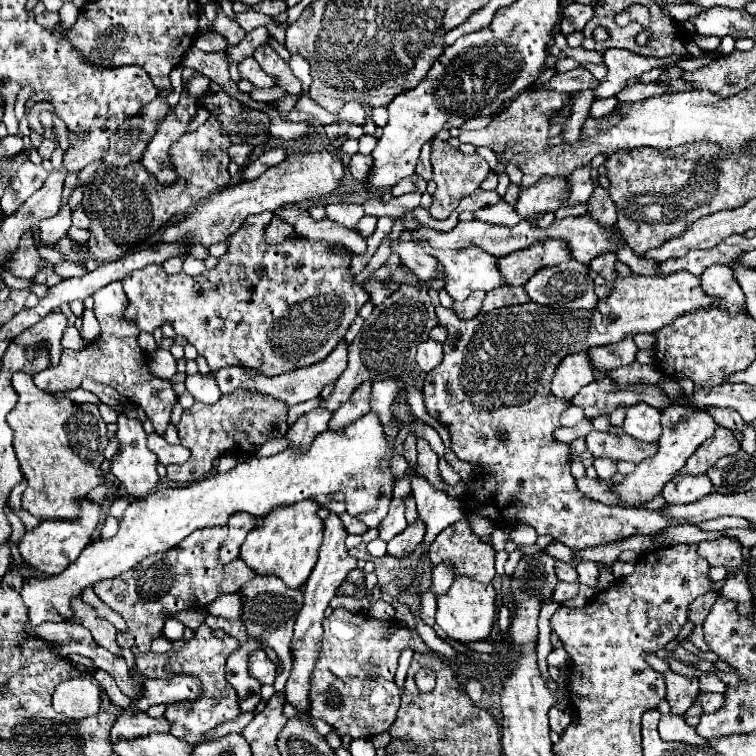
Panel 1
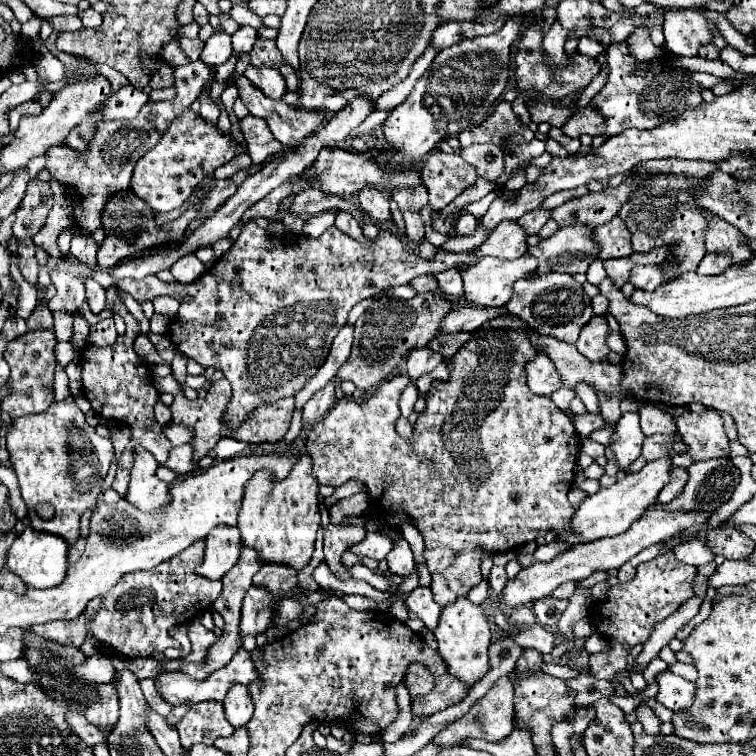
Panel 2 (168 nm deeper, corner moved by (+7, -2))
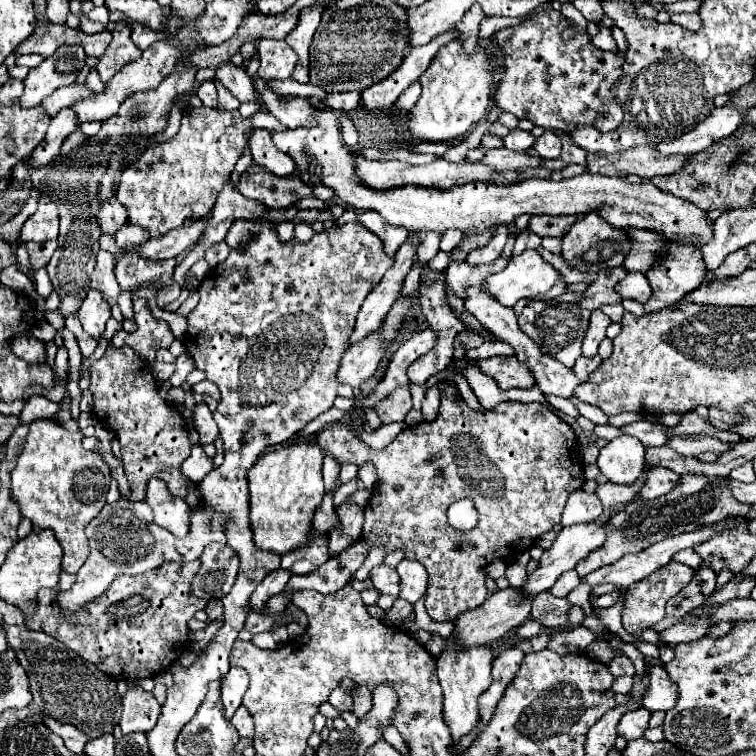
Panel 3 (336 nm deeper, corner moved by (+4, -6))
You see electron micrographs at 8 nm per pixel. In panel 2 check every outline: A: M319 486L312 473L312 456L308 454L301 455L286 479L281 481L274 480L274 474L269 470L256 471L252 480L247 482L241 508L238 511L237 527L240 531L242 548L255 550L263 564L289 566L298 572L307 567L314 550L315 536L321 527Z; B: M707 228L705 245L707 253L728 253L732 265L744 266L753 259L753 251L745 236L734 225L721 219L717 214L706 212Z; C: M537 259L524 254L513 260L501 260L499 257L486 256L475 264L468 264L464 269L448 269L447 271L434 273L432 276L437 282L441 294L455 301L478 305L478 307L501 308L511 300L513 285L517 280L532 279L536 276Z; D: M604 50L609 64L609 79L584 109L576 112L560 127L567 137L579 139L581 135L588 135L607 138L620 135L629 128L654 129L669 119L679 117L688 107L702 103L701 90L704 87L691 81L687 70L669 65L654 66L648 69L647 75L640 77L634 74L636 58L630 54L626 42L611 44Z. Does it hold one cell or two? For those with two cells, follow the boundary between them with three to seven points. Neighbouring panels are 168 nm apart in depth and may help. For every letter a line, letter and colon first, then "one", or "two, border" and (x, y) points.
A: one
B: one
C: two, border (458, 269), (462, 280), (462, 299)
D: one

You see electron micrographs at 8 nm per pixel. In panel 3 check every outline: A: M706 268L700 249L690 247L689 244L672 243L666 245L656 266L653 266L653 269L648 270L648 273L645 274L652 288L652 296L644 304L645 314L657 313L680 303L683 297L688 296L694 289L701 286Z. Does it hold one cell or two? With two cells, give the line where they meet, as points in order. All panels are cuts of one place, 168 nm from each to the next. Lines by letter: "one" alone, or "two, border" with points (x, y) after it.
A: one

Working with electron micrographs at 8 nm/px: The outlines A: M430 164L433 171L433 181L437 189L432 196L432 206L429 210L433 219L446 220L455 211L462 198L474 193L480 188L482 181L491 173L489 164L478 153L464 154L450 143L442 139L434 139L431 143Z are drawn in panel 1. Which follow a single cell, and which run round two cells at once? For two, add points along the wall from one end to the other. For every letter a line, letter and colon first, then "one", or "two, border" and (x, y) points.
A: one

